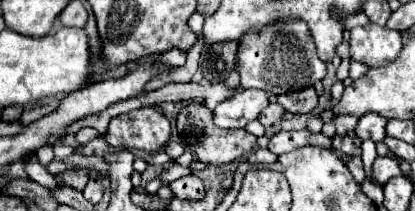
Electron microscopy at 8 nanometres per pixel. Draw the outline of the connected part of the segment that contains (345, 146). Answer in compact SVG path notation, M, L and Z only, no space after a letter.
M336 135L332 139L332 149L340 149L346 155L360 155L360 147L356 147L348 135Z

